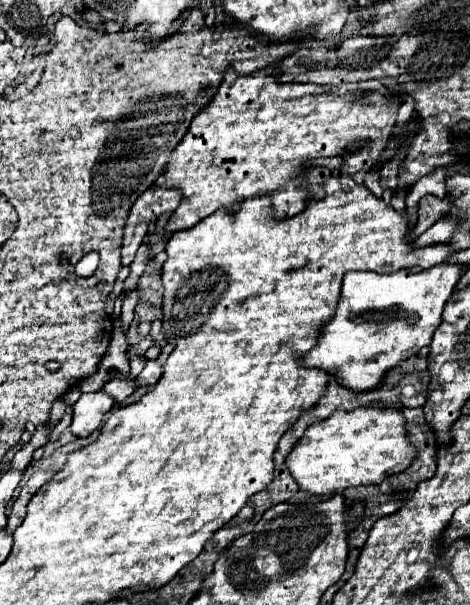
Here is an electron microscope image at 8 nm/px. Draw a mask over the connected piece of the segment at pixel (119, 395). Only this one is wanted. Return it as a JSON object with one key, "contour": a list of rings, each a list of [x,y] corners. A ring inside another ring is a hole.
{"contour":[[[127,376],[127,378],[115,378],[111,382],[105,384],[103,392],[111,394],[115,398],[117,404],[121,404],[127,396],[131,396],[133,392],[137,390],[137,384],[135,384],[135,376]]]}

